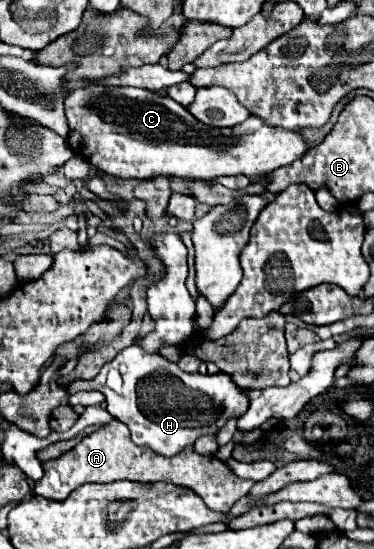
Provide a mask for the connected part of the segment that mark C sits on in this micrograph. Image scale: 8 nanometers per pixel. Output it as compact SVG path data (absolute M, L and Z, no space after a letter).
M89 83L87 87L69 91L65 101L65 115L69 121L69 145L75 155L89 161L93 167L113 175L113 177L137 177L153 179L157 175L181 177L181 179L201 179L213 181L219 175L247 175L249 179L271 173L287 163L293 163L309 147L297 131L269 127L259 117L249 117L239 127L215 129L199 123L185 107L181 107L169 95L155 95L149 89L139 87L113 87L99 83Z

